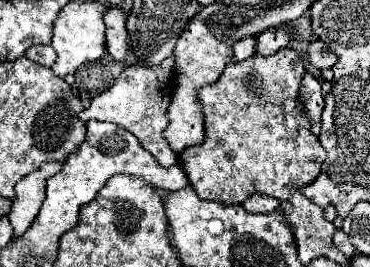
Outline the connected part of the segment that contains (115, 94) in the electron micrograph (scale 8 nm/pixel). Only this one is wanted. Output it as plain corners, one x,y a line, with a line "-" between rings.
169,57
165,59
165,63
157,65
157,67
145,67
145,65
133,65
127,67
117,79
115,85
97,95
91,105
87,109
83,109
79,113
79,119
83,123
95,119
95,121
111,121
123,129
127,129
129,133
133,133
139,143
155,155
155,159
163,165
163,167
171,167
175,165
179,159
175,157
175,153
169,149
163,131
167,127
167,107
171,103
171,93
173,93
173,79
175,79
175,59

